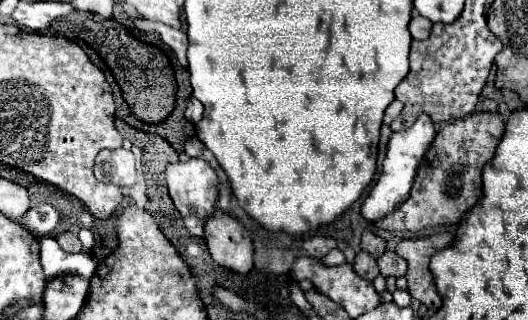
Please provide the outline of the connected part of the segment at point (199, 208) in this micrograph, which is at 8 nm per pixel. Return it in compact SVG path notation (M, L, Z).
M189 159L187 163L171 163L167 167L167 185L169 185L169 195L179 211L179 215L183 217L185 227L189 229L191 235L195 237L203 237L205 235L205 221L213 215L217 199L219 199L219 179L215 169L203 161L203 159Z

